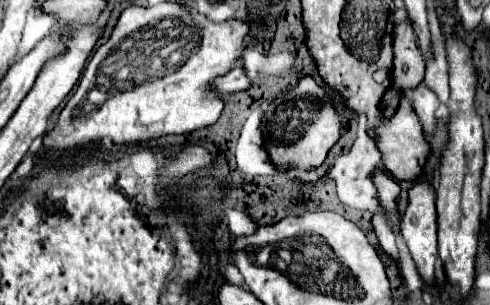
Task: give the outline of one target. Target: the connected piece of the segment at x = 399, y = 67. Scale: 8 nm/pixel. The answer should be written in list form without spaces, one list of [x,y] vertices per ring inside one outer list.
[[[404,19],[394,29],[394,85],[382,99],[382,111],[390,117],[400,101],[400,95],[414,89],[424,79],[424,57],[416,43],[416,33],[410,19]]]

